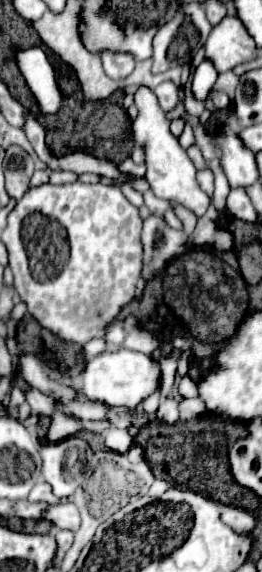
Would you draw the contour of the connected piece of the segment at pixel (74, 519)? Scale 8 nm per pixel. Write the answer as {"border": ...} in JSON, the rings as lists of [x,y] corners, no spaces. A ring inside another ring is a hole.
{"border":[[[60,502],[52,504],[46,512],[46,518],[58,526],[60,530],[70,530],[76,532],[80,528],[80,512],[72,502]]]}

